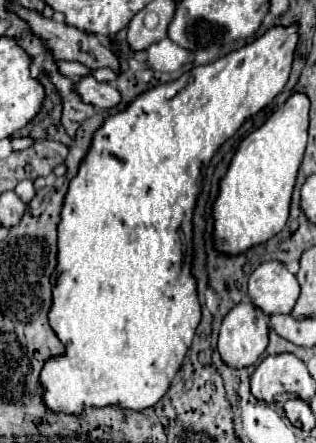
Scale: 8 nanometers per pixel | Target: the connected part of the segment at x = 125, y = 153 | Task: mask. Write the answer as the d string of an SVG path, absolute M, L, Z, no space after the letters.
M293 22L289 26L273 26L269 28L261 38L257 38L255 42L211 62L205 66L197 66L187 74L183 74L179 80L167 82L167 84L159 84L151 90L141 92L125 110L121 110L115 116L107 116L105 122L101 124L101 128L93 134L91 146L87 156L83 158L77 176L71 180L65 202L63 202L63 210L61 210L61 222L57 226L59 238L57 238L57 268L55 268L55 284L53 284L53 304L49 310L49 324L53 328L53 332L57 334L57 338L61 340L61 344L65 346L65 354L63 356L55 356L49 358L43 364L43 370L39 374L39 384L43 388L41 400L47 406L49 412L55 414L71 414L71 416L81 416L83 412L87 412L89 408L105 408L105 406L121 406L127 410L145 410L155 406L167 392L171 380L175 378L175 374L181 368L181 362L191 346L195 328L201 320L201 306L197 302L197 290L195 290L195 278L191 273L191 216L193 216L193 208L197 202L197 196L201 192L201 184L203 184L203 174L207 164L211 162L213 154L217 152L217 148L229 138L233 136L239 126L253 114L257 114L261 108L265 108L287 84L289 80L289 72L291 72L291 64L293 64L293 54L295 48L299 44L299 24Z

